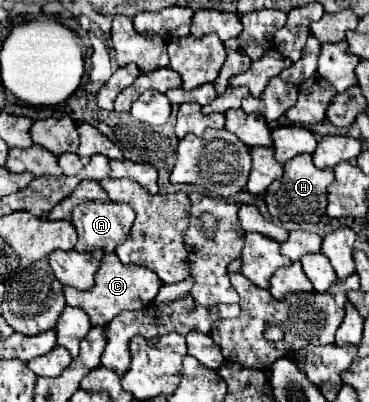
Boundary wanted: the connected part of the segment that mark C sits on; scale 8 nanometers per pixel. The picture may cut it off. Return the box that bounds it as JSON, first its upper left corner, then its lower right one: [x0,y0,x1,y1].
[63,255,161,325]

